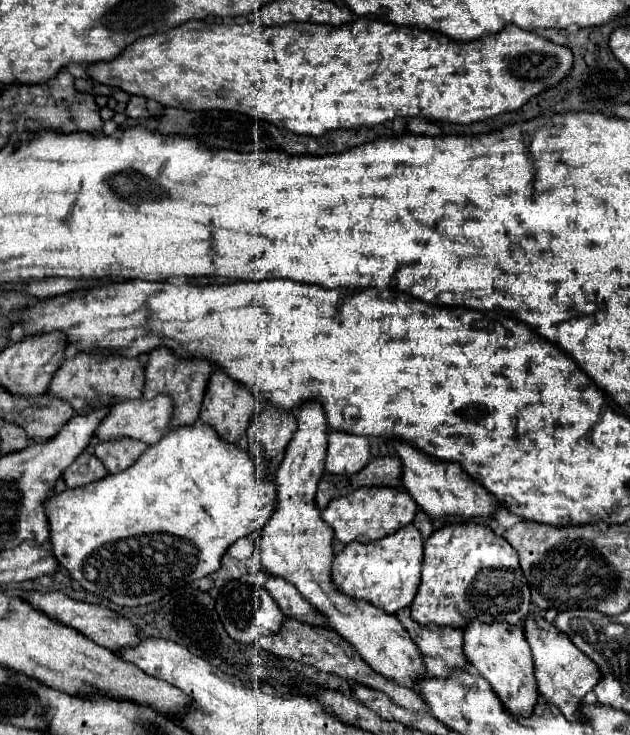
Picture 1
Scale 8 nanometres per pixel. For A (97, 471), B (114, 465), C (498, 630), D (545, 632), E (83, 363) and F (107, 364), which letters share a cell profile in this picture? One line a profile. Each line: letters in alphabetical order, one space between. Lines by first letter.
A
B
C
D
E F

